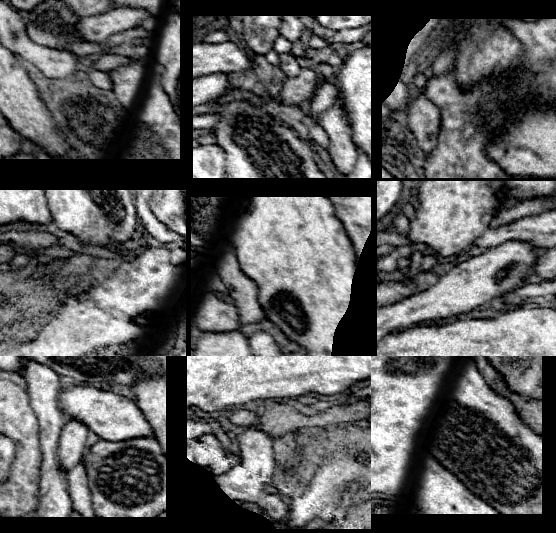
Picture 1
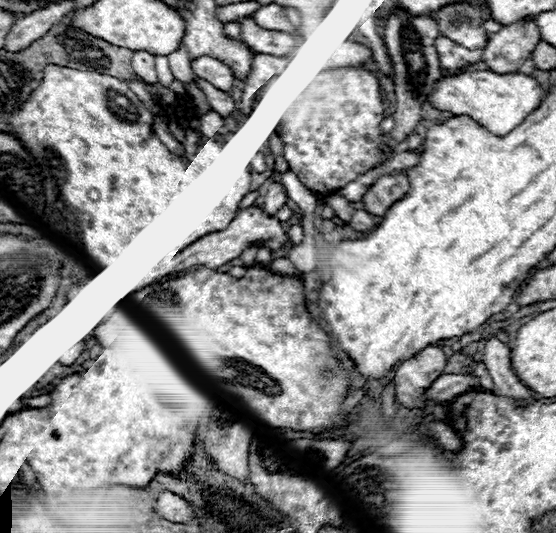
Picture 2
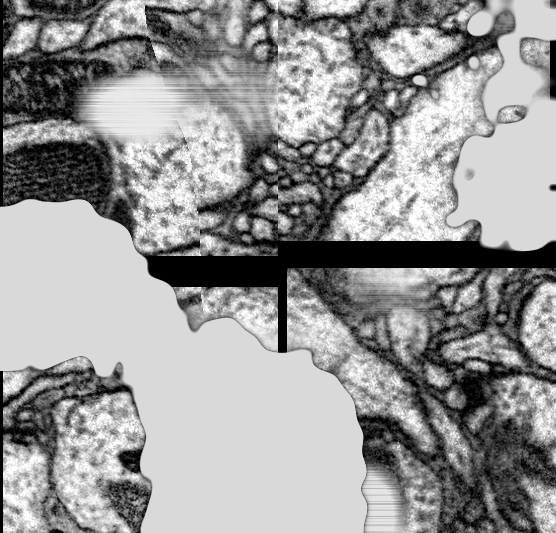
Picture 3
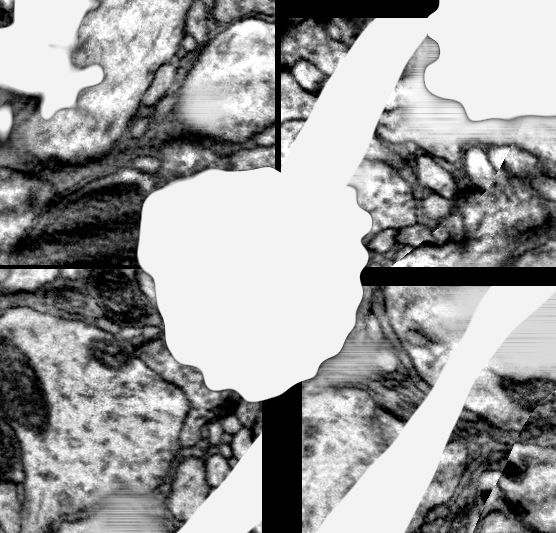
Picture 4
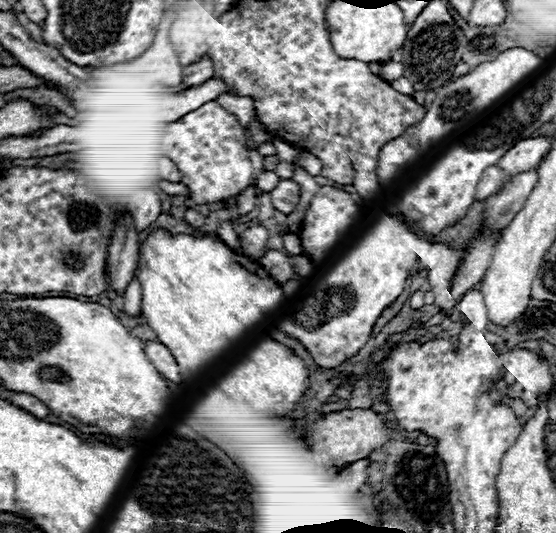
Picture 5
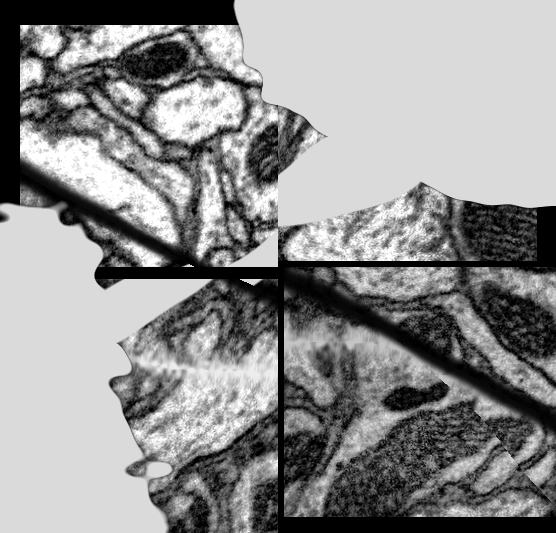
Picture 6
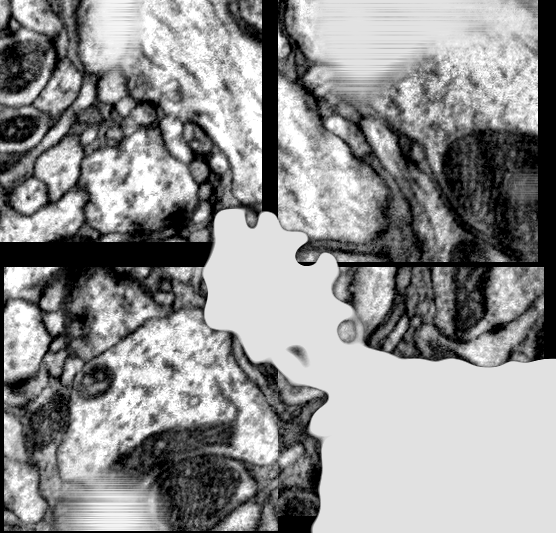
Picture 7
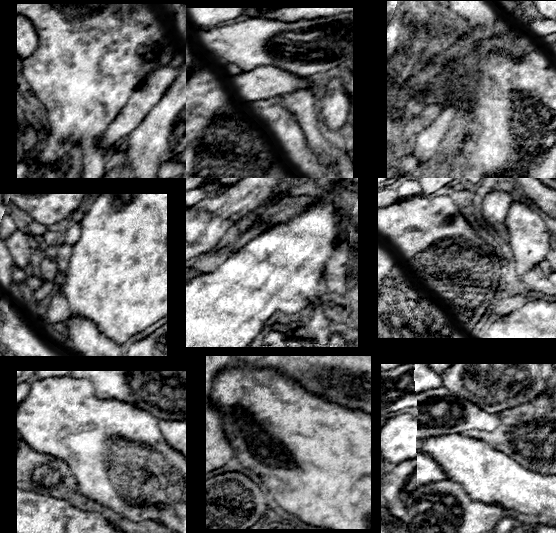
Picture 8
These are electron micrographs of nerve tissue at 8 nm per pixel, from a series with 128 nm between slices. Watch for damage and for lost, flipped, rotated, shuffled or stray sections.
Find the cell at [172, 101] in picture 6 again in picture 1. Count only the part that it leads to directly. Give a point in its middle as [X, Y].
[113, 418]

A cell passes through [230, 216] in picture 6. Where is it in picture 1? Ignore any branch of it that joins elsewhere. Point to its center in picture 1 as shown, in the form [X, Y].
[290, 27]

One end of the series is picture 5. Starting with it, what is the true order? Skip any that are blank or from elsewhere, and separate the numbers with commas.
5, 4, 7, 2, 3, 6, 1, 8

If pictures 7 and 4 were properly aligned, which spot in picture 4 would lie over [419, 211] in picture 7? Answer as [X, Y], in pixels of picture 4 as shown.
[81, 156]

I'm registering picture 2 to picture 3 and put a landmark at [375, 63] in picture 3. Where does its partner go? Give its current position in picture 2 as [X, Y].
[398, 103]

